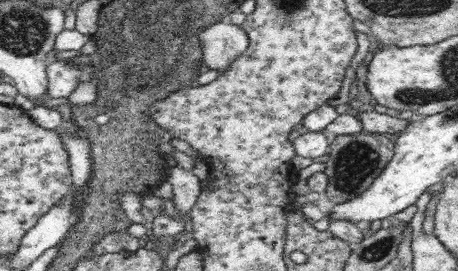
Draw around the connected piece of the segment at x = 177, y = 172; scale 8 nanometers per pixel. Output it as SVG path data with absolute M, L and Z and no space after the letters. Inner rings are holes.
M177 166L169 169L167 181L171 183L174 197L171 201L173 210L181 214L190 213L201 193L200 181L192 172Z

